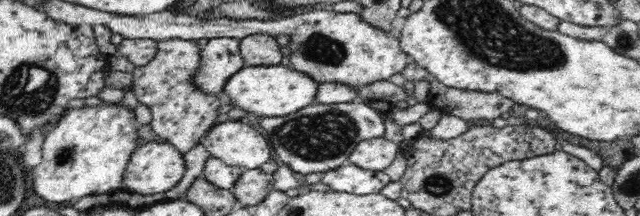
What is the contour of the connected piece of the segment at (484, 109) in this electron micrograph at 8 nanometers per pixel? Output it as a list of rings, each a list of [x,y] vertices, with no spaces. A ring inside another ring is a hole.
[[[437,80],[431,81],[430,101],[434,108],[466,121],[493,120],[508,112],[515,103],[499,93],[481,93],[449,88]]]

